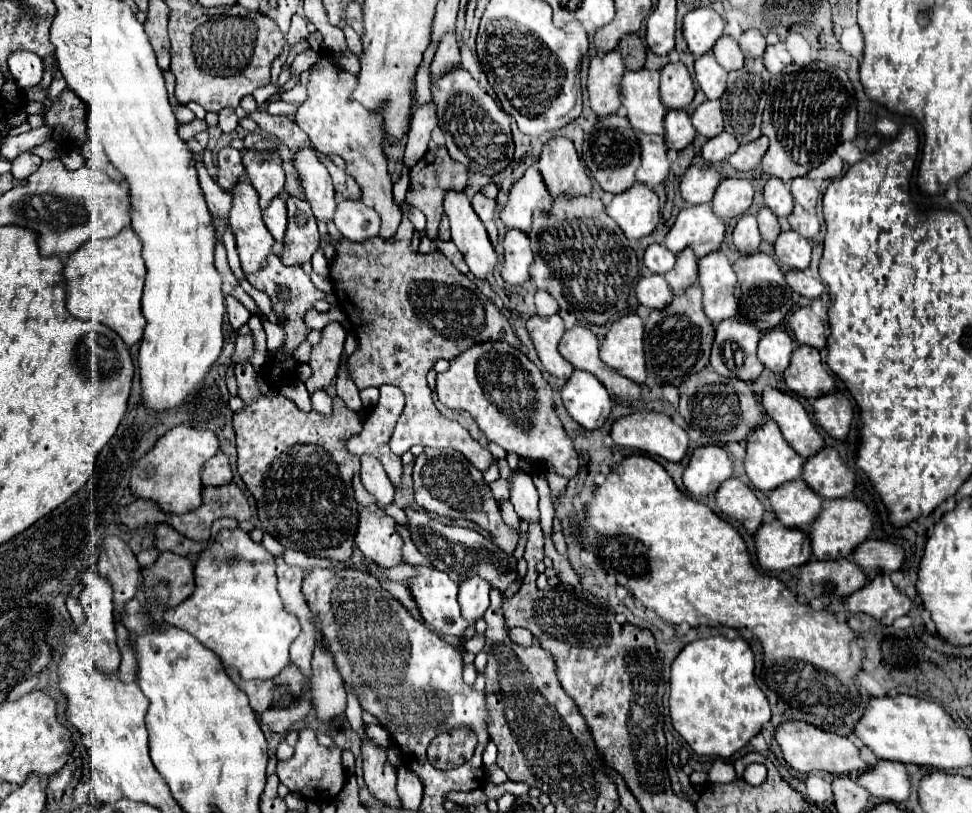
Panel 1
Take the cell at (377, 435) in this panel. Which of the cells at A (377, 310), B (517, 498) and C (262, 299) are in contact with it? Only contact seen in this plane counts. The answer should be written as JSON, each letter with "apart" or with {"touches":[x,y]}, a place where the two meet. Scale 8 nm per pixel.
{"A":{"touches":[399,416]},"B":"apart","C":"apart"}

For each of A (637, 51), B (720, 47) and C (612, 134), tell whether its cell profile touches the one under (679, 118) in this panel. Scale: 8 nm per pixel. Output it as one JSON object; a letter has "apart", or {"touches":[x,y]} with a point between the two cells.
{"A":"apart","B":"apart","C":"apart"}

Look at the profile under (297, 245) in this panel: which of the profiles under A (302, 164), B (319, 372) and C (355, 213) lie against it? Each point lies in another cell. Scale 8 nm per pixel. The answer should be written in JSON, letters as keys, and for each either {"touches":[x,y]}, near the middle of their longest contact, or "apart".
{"A":{"touches":[310,208]},"B":"apart","C":"apart"}

